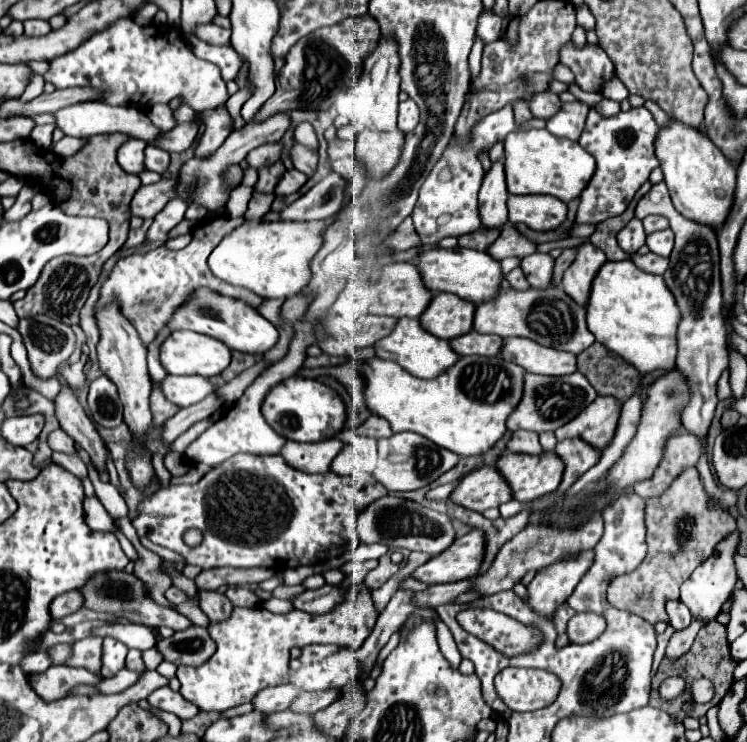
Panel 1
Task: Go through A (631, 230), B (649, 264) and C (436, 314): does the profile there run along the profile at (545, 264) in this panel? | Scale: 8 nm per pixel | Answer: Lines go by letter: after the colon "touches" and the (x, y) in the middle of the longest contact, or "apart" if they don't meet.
A: apart
B: apart
C: apart

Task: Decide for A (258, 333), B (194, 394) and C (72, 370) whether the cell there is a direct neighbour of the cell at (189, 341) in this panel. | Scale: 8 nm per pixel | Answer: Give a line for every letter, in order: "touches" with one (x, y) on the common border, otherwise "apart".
A: touches (206, 335)
B: touches (189, 374)
C: apart

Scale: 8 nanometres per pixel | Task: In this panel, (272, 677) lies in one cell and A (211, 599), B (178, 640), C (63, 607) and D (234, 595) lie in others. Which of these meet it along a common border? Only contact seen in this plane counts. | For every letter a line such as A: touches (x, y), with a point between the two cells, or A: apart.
A: touches (224, 618)
B: touches (208, 658)
C: apart
D: touches (246, 606)

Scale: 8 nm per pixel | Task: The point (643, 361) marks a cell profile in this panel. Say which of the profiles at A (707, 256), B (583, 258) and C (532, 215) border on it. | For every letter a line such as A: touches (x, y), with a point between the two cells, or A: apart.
A: touches (679, 317)
B: touches (592, 282)
C: apart

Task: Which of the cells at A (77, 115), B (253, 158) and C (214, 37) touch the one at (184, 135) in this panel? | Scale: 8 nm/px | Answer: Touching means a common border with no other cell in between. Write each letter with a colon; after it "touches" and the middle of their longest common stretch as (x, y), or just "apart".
A: touches (158, 138)
B: apart
C: apart

